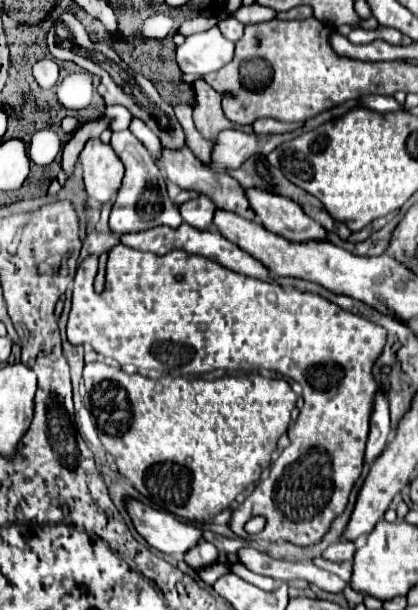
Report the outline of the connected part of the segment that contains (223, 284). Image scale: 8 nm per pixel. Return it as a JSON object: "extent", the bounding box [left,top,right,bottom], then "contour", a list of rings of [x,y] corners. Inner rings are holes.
{"extent":[66,244,388,546],"contour":[[[124,244],[114,246],[108,252],[106,288],[102,294],[94,292],[97,271],[98,258],[88,256],[78,266],[74,278],[72,310],[66,326],[68,340],[74,346],[90,344],[98,354],[116,360],[120,366],[134,364],[142,370],[158,370],[160,374],[172,376],[196,376],[216,369],[235,371],[262,366],[294,378],[304,388],[304,408],[292,430],[288,430],[290,444],[272,464],[270,476],[232,510],[228,526],[244,540],[276,542],[284,538],[298,546],[316,544],[328,532],[332,520],[344,512],[348,494],[362,472],[370,414],[374,410],[374,396],[380,388],[372,376],[372,368],[382,354],[388,332],[376,322],[346,312],[318,294],[236,274],[218,262],[180,250],[158,256]],[[176,274],[182,274],[184,280],[176,280]],[[252,516],[266,518],[264,530],[254,536],[244,530],[244,524]]]}

